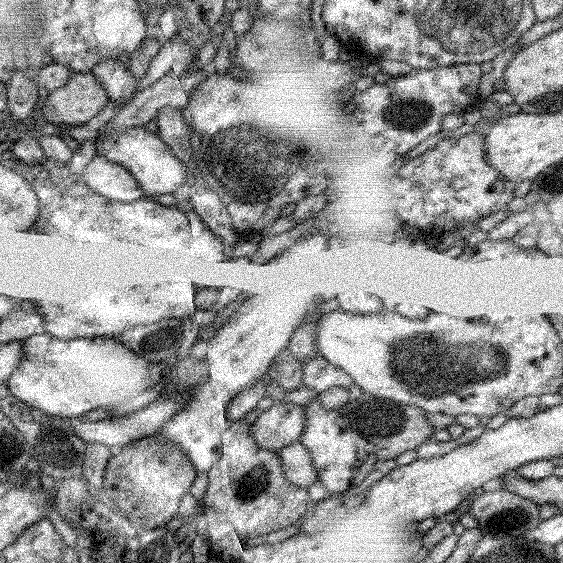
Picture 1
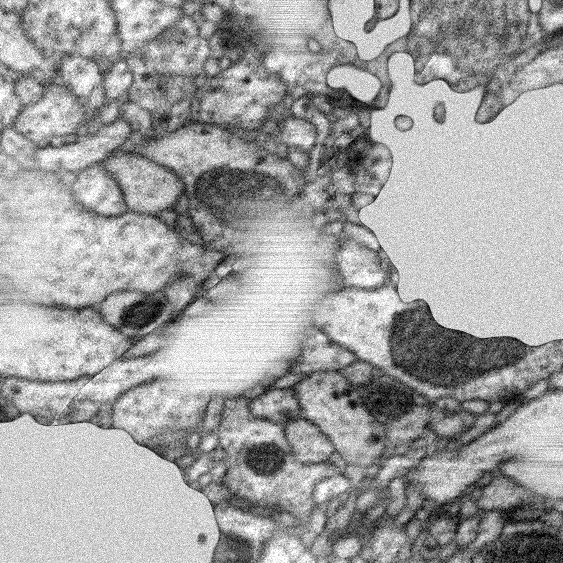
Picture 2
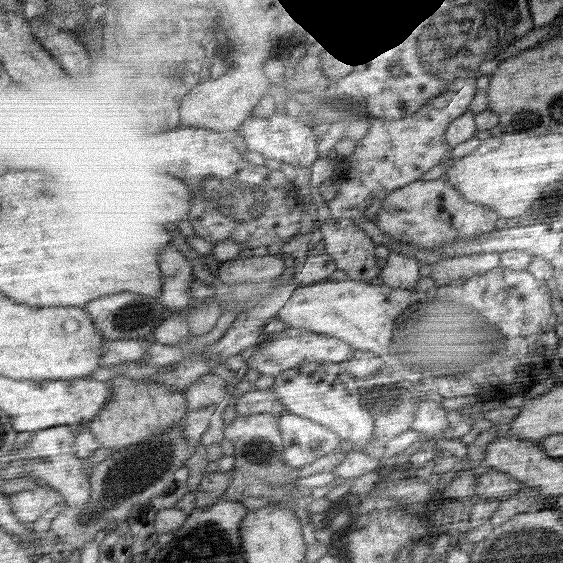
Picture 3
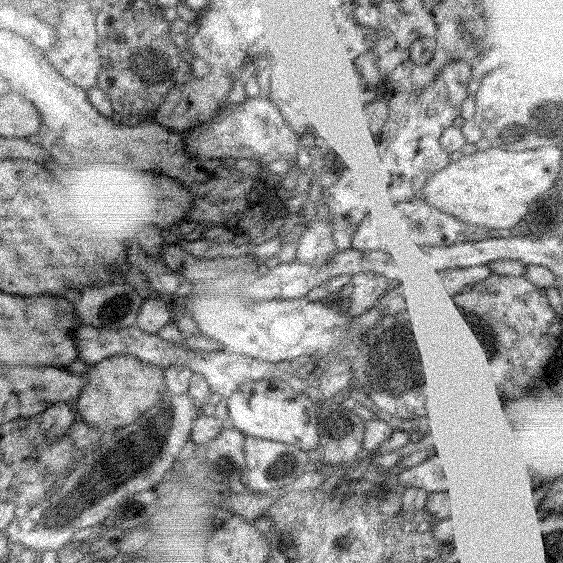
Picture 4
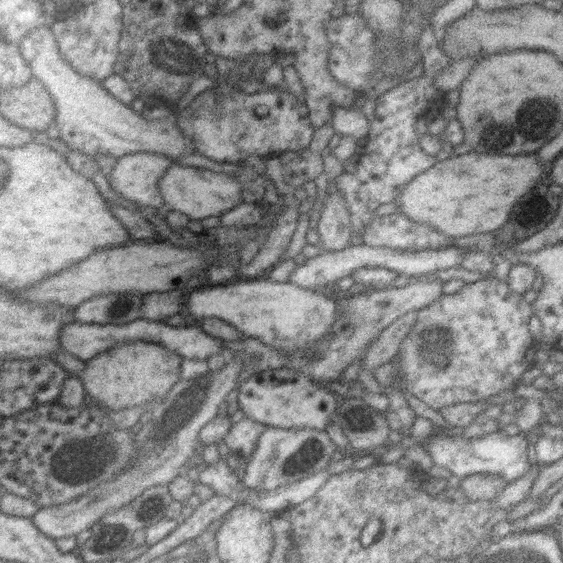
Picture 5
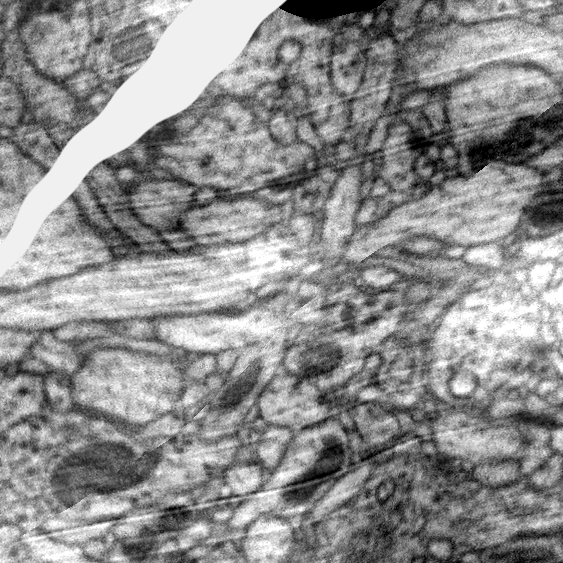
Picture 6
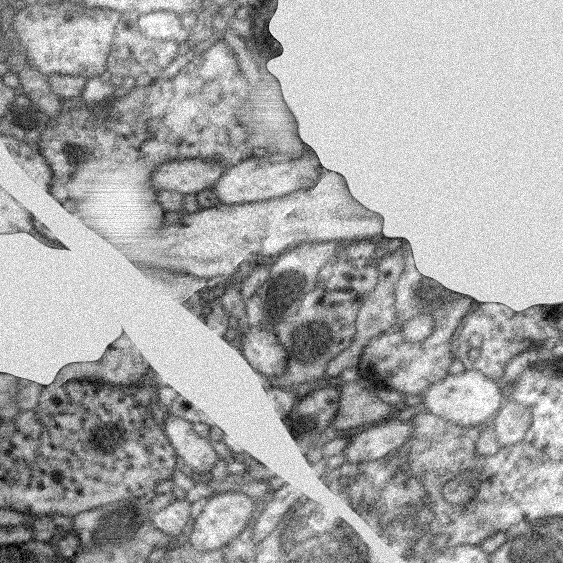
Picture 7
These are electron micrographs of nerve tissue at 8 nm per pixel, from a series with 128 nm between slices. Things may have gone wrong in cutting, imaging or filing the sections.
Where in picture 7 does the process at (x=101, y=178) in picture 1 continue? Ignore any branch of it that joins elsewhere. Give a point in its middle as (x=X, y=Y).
(x=192, y=176)

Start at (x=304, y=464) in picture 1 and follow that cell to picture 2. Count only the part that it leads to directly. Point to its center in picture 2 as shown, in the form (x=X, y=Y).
(x=308, y=445)

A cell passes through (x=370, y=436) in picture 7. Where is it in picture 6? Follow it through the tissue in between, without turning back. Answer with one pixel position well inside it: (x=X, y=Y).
(x=346, y=488)

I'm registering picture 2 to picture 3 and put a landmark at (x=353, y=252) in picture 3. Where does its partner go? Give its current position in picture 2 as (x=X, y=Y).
(x=353, y=256)

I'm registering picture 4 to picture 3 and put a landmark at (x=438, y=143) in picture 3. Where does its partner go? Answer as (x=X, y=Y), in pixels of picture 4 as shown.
(x=437, y=154)

